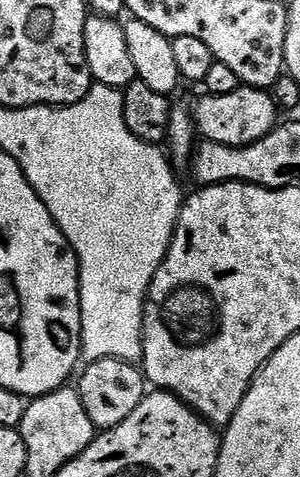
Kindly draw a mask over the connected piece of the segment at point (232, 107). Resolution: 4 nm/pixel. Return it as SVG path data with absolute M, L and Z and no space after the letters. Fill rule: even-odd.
M242 86L231 90L231 94L202 95L197 109L192 109L196 131L208 143L222 144L232 148L245 148L249 144L259 142L279 123L277 101L263 88Z

